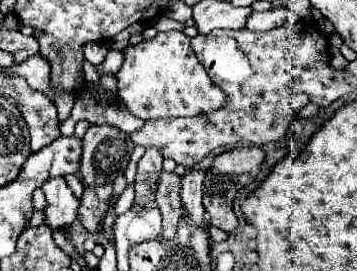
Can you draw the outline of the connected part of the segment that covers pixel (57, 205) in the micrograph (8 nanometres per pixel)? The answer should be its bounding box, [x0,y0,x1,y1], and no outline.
[44,178,78,228]

